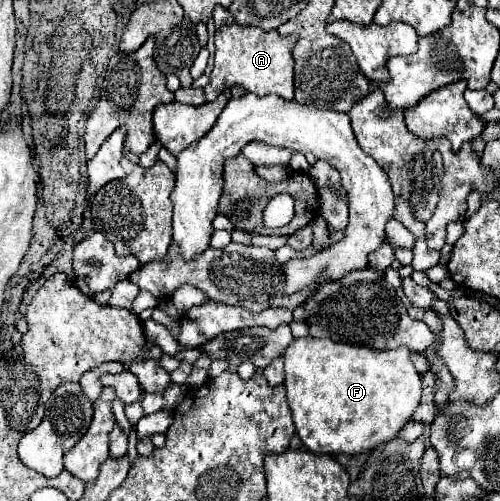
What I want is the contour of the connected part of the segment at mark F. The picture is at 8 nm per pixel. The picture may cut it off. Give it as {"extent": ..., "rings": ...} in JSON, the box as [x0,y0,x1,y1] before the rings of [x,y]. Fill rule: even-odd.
{"extent":[283,336,421,454],"rings":[[[307,336],[293,340],[283,358],[287,402],[293,414],[295,432],[301,438],[303,446],[313,454],[369,454],[379,444],[393,440],[419,406],[421,374],[411,362],[411,352],[403,346],[399,350],[385,352]]]}

